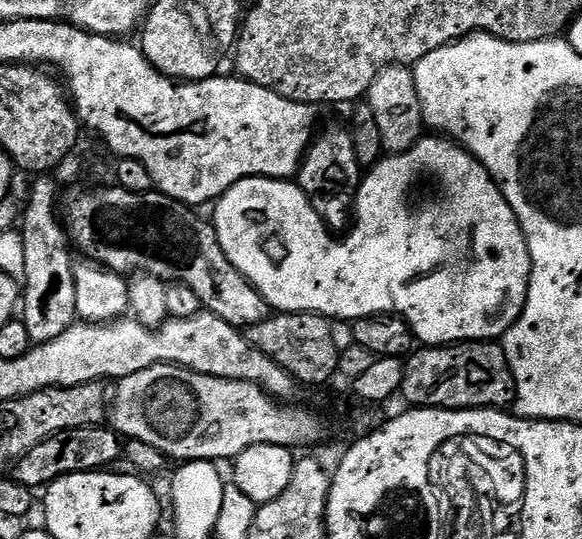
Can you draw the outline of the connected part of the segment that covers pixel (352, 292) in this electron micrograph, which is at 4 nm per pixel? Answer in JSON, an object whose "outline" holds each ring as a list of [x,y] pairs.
{"outline":[[[424,135],[416,145],[409,147],[409,151],[384,156],[383,160],[366,170],[365,176],[360,180],[359,191],[355,194],[353,224],[343,242],[331,238],[334,236],[317,215],[311,201],[298,184],[287,179],[247,177],[214,202],[213,209],[215,234],[229,263],[233,263],[237,271],[241,271],[248,283],[271,304],[272,310],[280,313],[317,313],[321,317],[352,323],[360,317],[398,315],[410,325],[411,332],[427,347],[458,345],[465,341],[495,341],[502,338],[503,334],[509,331],[509,327],[513,327],[515,320],[523,314],[531,282],[531,256],[527,236],[523,234],[517,215],[513,215],[513,207],[509,207],[499,184],[489,175],[487,168],[472,153],[460,149],[454,141],[442,135]]]}

